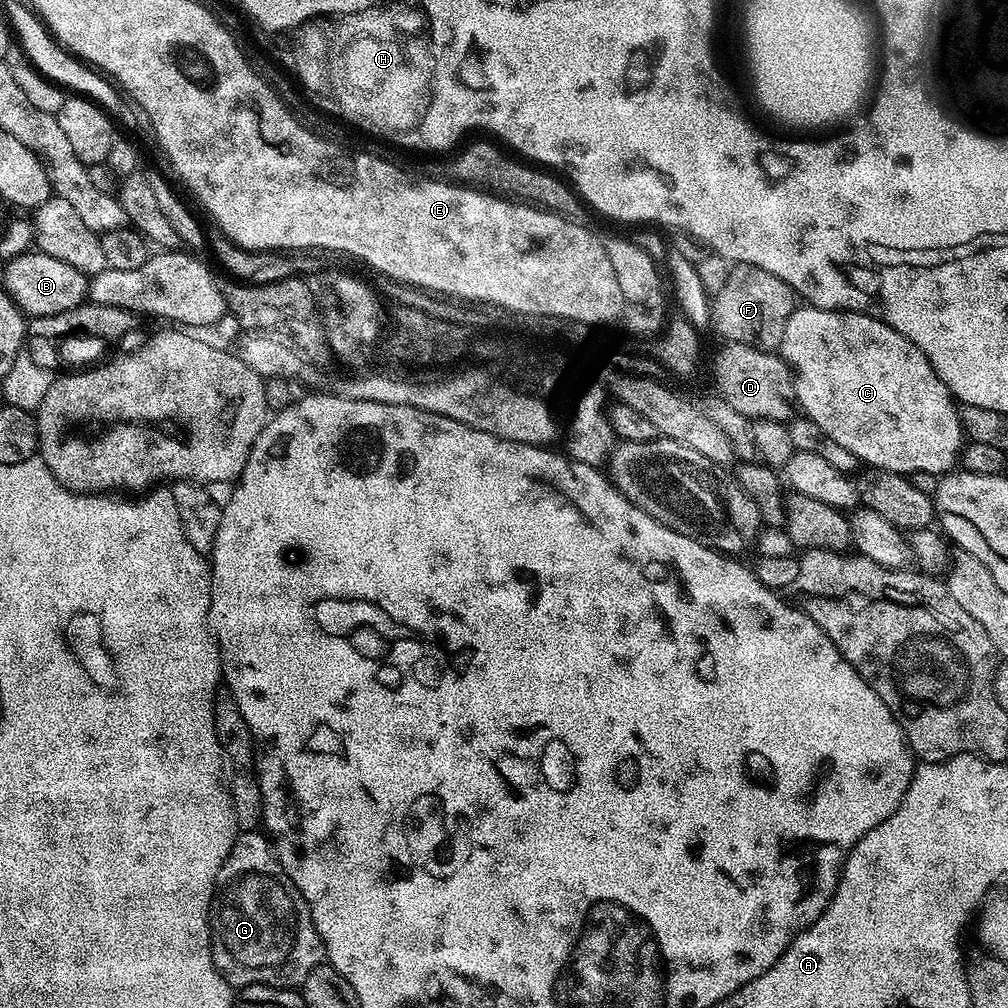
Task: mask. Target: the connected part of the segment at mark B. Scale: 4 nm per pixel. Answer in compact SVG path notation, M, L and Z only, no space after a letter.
M29 250L21 256L11 257L5 264L8 265L4 268L3 291L8 293L25 317L58 314L85 303L89 277L74 270L74 266L66 266L66 262L58 262L58 258L50 258L50 254Z

